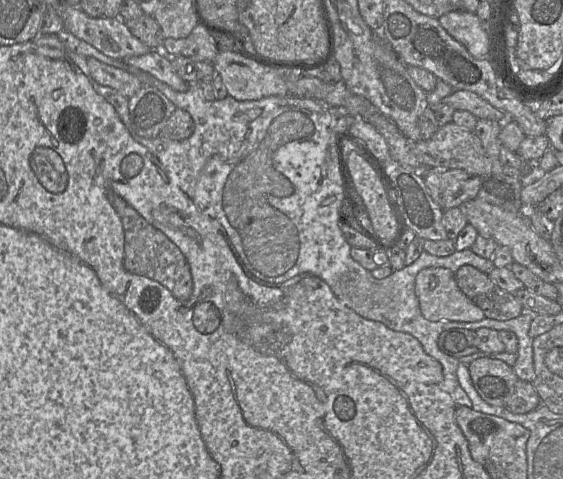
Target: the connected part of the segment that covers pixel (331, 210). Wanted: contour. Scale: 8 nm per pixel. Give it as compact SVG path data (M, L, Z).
M38 34L33 42L37 46L47 46L63 51L80 68L90 81L96 93L101 95L115 109L120 120L132 137L153 153L162 164L172 181L193 201L204 214L216 219L226 230L234 248L235 256L248 277L256 282L280 283L300 274L313 274L325 281L334 295L348 308L363 318L378 321L386 327L405 332L415 337L424 351L442 366L445 390L457 406L472 407L472 402L462 389L457 378L459 360L442 352L438 347L439 335L448 329L464 328L477 330L489 328L513 332L518 339L516 362L513 370L521 381L534 380L533 338L529 336L531 322L536 313L522 310L521 314L510 320L498 321L484 318L474 322L429 321L422 314L415 292L415 279L424 268L442 267L453 274L463 265L471 265L479 271L489 274L495 266L490 259L475 254L470 248L455 251L444 257L437 257L423 251L410 265L394 270L388 277L375 279L369 270L351 257L351 246L341 231L340 205L343 199L342 163L338 149L339 133L330 128L330 106L324 102L293 95L268 96L259 100L238 101L231 96L222 100L205 100L199 82L189 82L185 92L172 89L153 75L134 66L127 68L137 76L143 86L155 87L175 106L187 111L194 121L194 132L182 141L174 141L158 135L154 139L138 136L132 128L129 116L129 98L115 89L97 83L88 66L87 58L69 51L59 35Z

